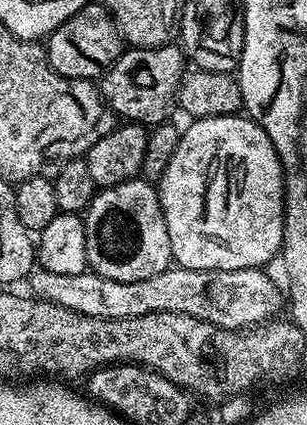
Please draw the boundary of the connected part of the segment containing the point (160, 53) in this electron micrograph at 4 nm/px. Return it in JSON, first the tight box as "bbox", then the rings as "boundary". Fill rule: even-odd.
{"bbox":[98,46,186,125],"boundary":[[[179,46],[134,47],[104,72],[98,86],[105,103],[121,120],[155,125],[169,118],[168,110],[174,107],[174,96],[185,74],[186,56]]]}

